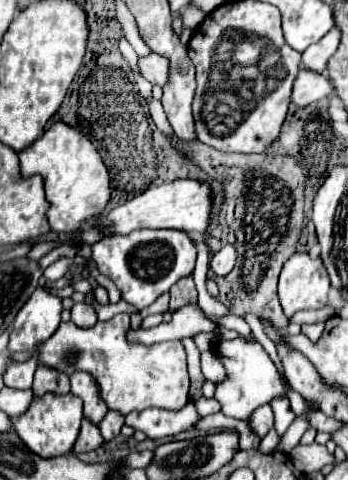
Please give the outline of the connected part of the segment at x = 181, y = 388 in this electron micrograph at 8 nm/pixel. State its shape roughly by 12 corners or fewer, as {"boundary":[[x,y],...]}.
{"boundary":[[129,315],[61,321],[39,363],[89,371],[109,409],[183,409],[181,341],[133,343]]}

